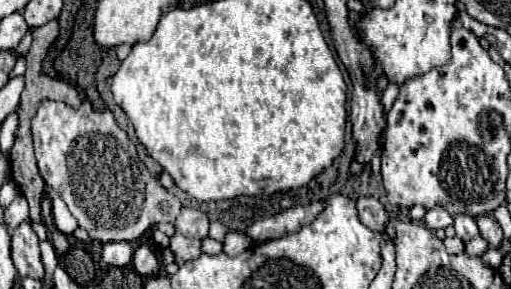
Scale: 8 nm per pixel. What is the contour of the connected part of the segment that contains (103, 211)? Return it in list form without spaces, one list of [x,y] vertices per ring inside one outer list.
[[[45,101],[33,117],[33,145],[41,177],[61,195],[71,215],[79,221],[79,227],[95,241],[135,241],[157,221],[171,221],[171,217],[177,217],[181,211],[181,201],[149,175],[147,167],[137,157],[135,145],[129,141],[127,133],[119,129],[109,109],[95,111],[89,101],[79,109],[57,101]]]

